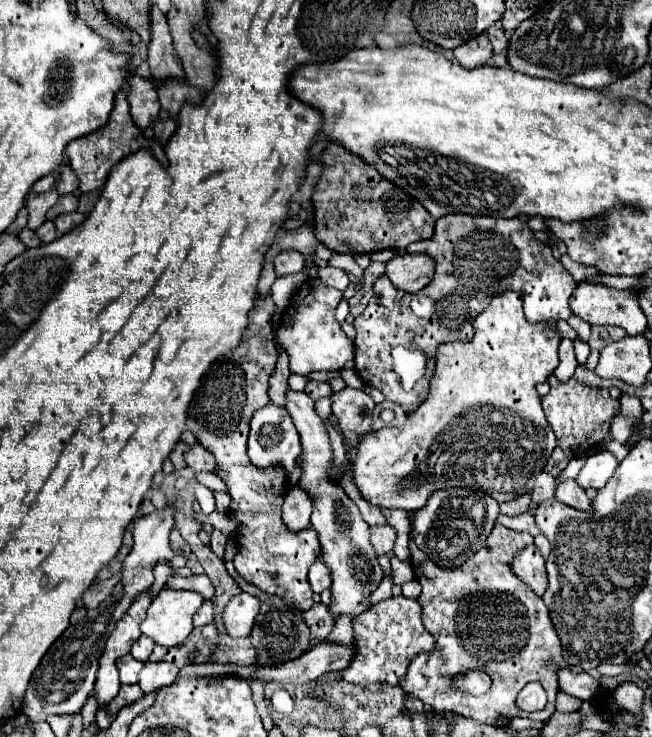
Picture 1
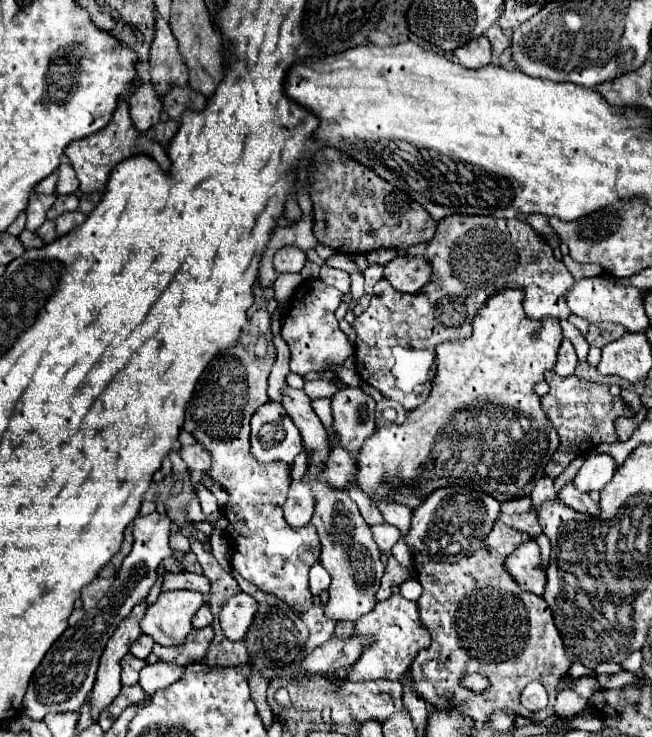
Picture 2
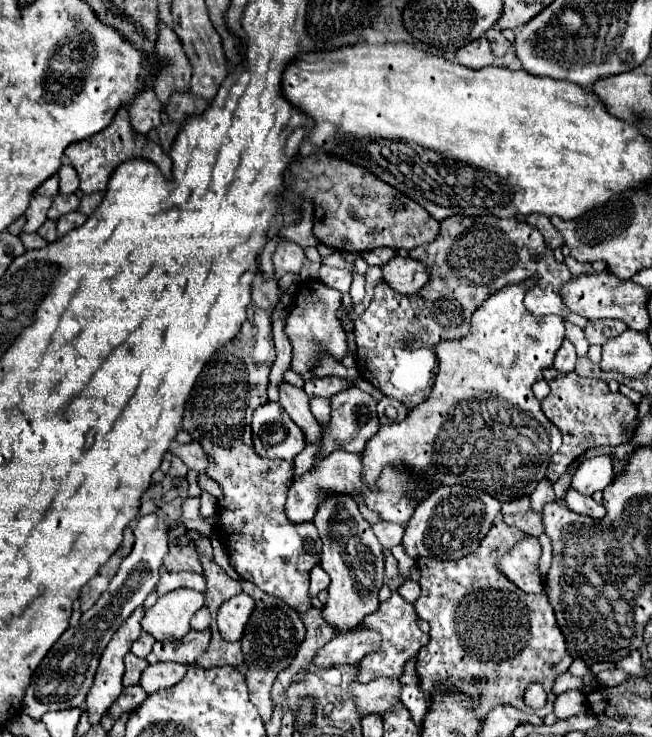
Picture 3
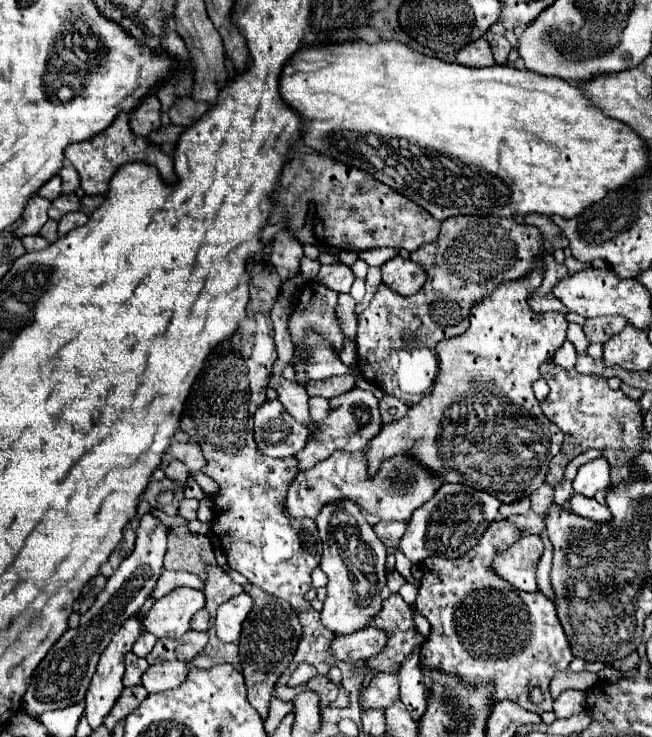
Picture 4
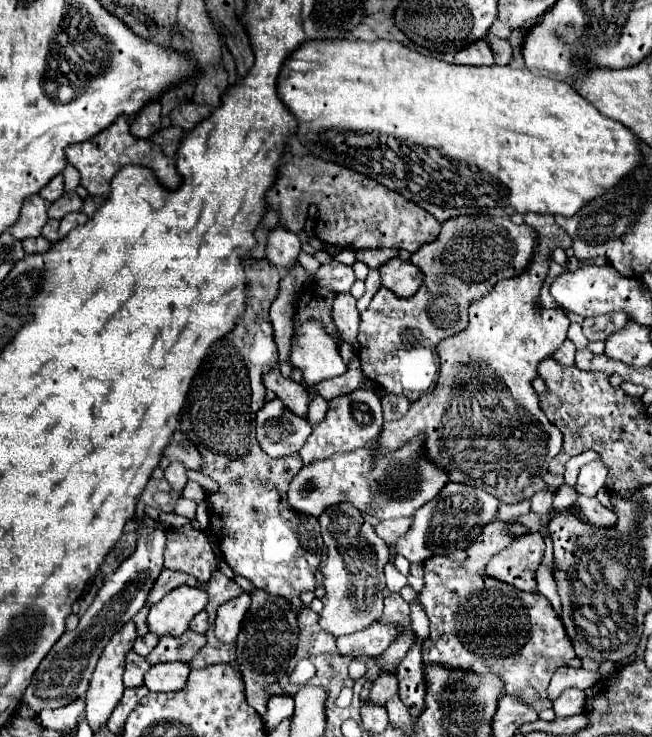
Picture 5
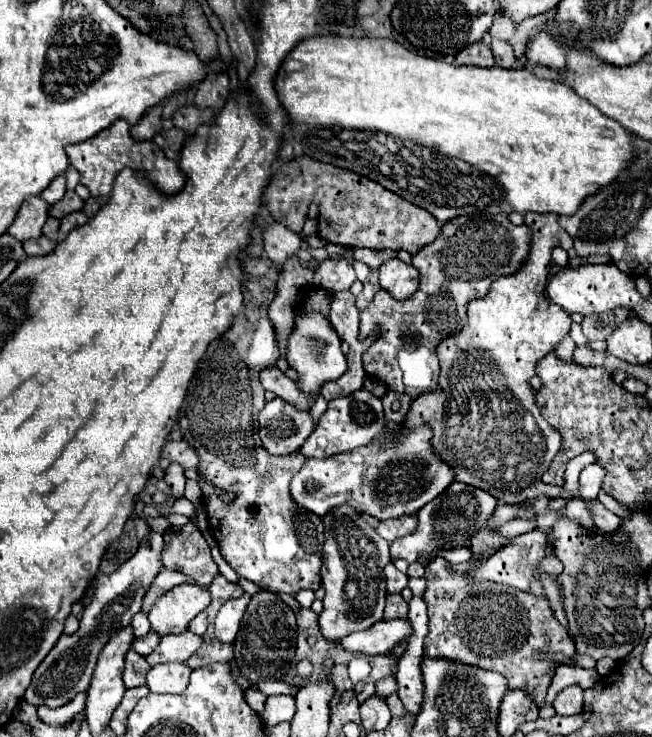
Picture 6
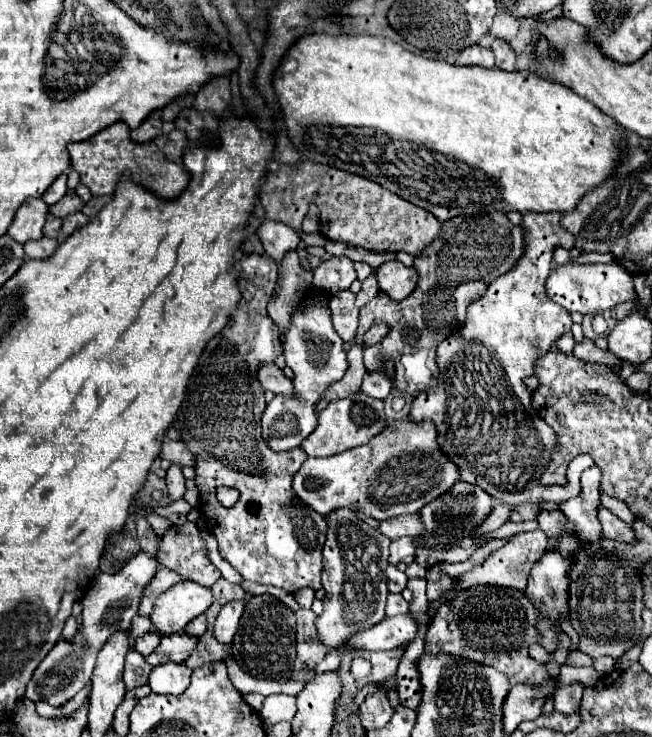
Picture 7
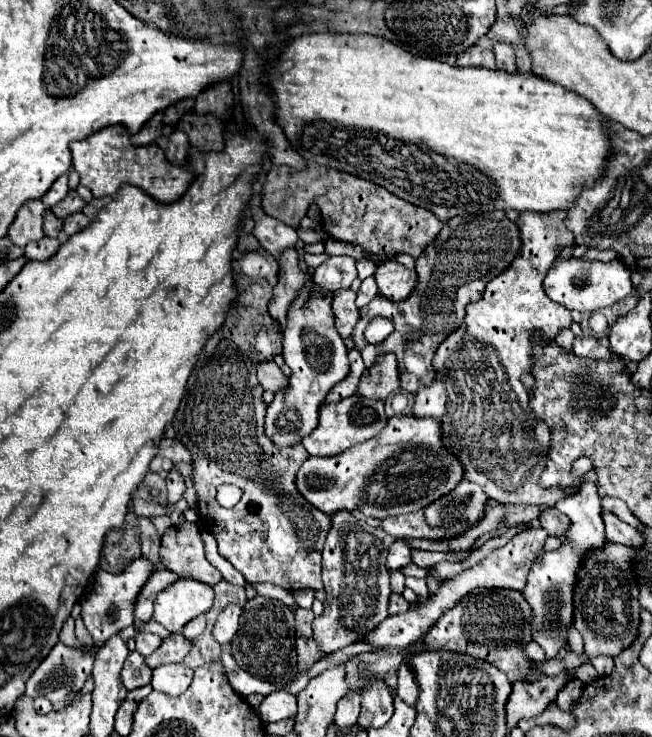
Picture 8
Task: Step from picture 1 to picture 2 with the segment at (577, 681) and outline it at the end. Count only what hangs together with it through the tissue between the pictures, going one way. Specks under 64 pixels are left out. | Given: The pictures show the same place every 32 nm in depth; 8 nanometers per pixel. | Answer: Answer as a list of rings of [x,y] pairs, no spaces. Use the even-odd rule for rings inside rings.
[[[566,672],[562,678],[568,680],[568,688],[570,688],[572,692],[576,692],[576,694],[578,694],[580,698],[584,698],[584,700],[590,700],[590,696],[600,690],[600,684],[598,684],[598,680],[596,680],[594,676],[572,678],[572,676]]]

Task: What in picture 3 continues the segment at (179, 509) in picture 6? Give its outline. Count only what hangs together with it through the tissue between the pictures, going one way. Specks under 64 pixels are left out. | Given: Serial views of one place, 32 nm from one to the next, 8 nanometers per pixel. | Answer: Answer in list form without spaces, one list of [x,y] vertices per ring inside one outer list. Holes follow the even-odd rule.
[[[197,497],[188,498],[182,505],[182,516],[185,520],[201,518]]]

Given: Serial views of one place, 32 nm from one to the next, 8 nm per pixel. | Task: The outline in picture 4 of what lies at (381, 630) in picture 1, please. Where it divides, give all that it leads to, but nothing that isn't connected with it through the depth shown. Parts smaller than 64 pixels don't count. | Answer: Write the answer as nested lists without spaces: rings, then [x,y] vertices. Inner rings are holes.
[[[392,594],[388,600],[384,600],[382,610],[376,614],[376,618],[372,620],[372,626],[378,626],[380,630],[386,632],[386,646],[382,648],[380,654],[376,654],[374,658],[364,660],[364,666],[368,668],[368,672],[364,674],[364,684],[370,682],[376,674],[398,674],[402,662],[416,650],[422,646],[422,642],[426,642],[426,636],[422,636],[416,626],[414,626],[414,610],[410,604],[406,604],[402,600],[400,594]]]

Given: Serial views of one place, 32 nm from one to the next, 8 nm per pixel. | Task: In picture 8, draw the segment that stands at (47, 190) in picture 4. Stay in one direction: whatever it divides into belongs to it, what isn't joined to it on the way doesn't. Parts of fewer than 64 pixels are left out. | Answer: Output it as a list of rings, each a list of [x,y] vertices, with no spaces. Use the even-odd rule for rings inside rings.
[[[62,174],[62,176],[50,186],[50,190],[42,196],[42,202],[44,202],[48,208],[52,208],[54,204],[58,204],[58,202],[66,196],[66,192],[68,192],[68,174]]]

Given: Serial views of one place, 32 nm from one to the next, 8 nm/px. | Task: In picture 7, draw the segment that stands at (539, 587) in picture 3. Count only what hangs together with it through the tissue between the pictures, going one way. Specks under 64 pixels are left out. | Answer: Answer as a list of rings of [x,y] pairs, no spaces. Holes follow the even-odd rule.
[[[532,530],[532,532],[524,532],[524,534],[510,538],[506,542],[506,546],[502,546],[500,550],[494,550],[482,564],[478,564],[470,572],[462,574],[458,590],[466,590],[466,588],[478,586],[478,584],[496,584],[496,586],[508,586],[508,588],[516,588],[516,590],[524,592],[528,586],[530,570],[532,570],[534,562],[538,562],[538,558],[542,558],[542,554],[546,552],[546,544],[548,544],[548,536],[542,530]]]

